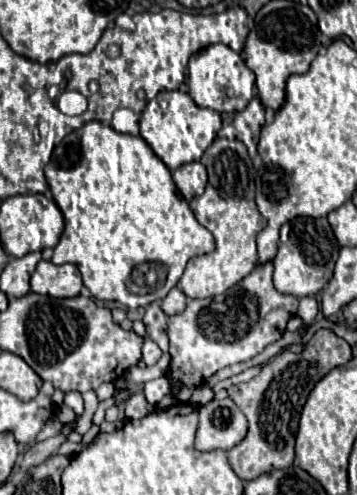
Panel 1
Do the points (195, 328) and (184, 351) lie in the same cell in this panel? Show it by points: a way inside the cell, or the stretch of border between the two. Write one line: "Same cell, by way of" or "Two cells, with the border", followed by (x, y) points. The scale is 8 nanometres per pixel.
Same cell, by way of (185, 340)

